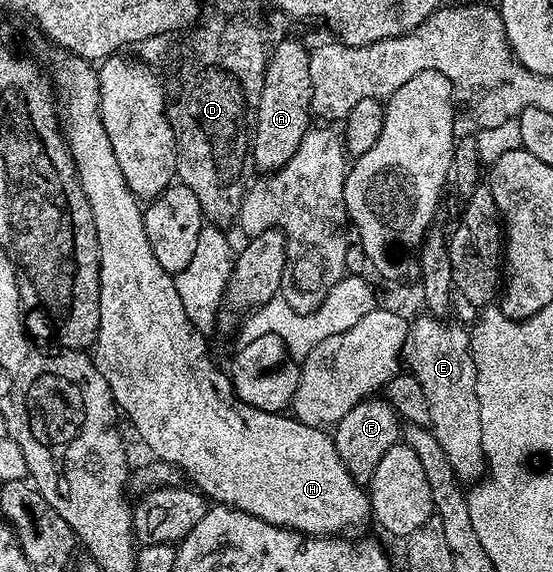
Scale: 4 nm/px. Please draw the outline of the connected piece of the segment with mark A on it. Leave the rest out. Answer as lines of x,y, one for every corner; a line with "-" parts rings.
280,41
271,46
264,86
256,104
256,127
252,131
252,163
265,174
274,173
298,151
302,135
313,124
310,49
300,41

